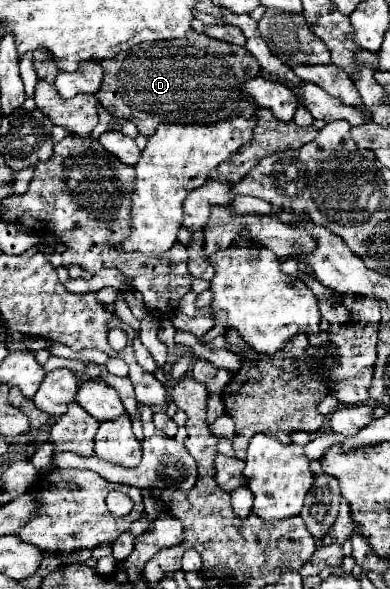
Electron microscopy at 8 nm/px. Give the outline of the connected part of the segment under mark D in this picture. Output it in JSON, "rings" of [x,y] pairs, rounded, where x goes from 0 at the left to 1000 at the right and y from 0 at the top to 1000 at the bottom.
{"rings":[[[492,53],[487,59],[477,59],[472,66],[431,66],[431,70],[405,70],[405,73],[364,73],[354,80],[338,80],[328,87],[303,90],[292,100],[272,100],[256,107],[267,114],[267,141],[256,148],[251,168],[267,178],[267,185],[277,185],[292,199],[303,202],[333,202],[354,222],[364,229],[395,226],[395,222],[374,222],[374,216],[400,216],[400,209],[544,209],[544,205],[564,205],[574,199],[595,199],[595,195],[631,195],[641,199],[646,192],[656,195],[662,209],[656,209],[656,222],[641,243],[631,243],[636,250],[636,263],[703,263],[708,256],[728,256],[728,253],[764,253],[795,239],[805,239],[815,229],[779,229],[754,222],[754,229],[733,222],[733,212],[713,212],[713,202],[703,202],[692,185],[672,185],[662,182],[646,168],[631,168],[615,161],[615,148],[662,127],[662,104],[646,90],[636,90],[626,80],[595,76],[595,73],[574,73],[559,66],[544,66],[523,56],[503,56]]]}

